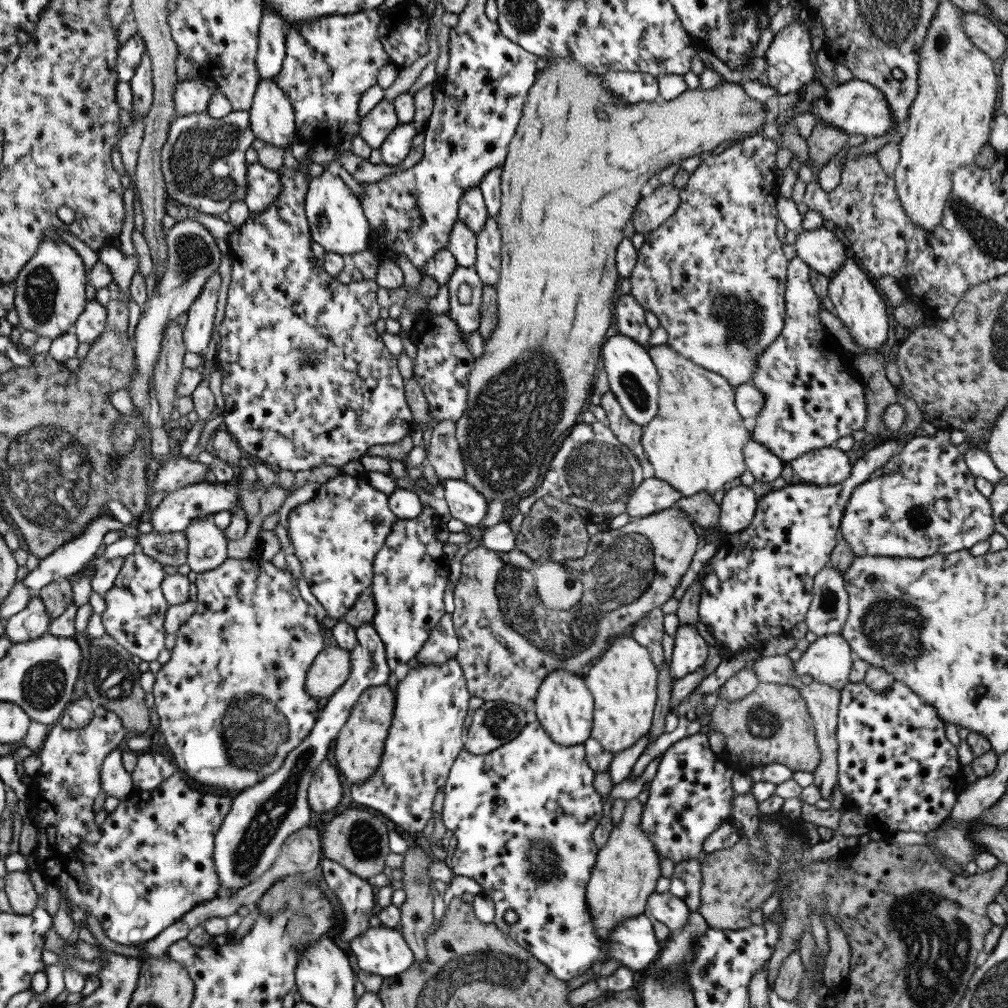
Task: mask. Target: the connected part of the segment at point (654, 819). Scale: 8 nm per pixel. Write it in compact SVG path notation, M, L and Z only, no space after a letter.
M703 731L682 738L664 752L657 773L650 783L650 797L642 811L642 832L654 844L654 850L661 859L670 858L675 864L684 860L701 859L706 838L722 824L730 823L732 801L736 794L732 788L732 780L736 771L723 763L719 756L720 754L710 749L708 735Z

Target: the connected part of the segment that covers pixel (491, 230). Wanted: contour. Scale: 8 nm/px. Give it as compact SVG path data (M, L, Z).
M488 216L476 238L477 258L474 267L483 284L495 287L501 272L501 232L497 220Z

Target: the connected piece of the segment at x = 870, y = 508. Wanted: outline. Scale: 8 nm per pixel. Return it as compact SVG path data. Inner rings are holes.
M949 431L935 435L913 437L903 448L903 461L896 472L870 476L859 484L848 499L841 518L839 533L849 544L855 557L888 556L891 558L924 559L969 550L976 543L986 541L994 533L994 520L989 497L982 496L975 485L964 458L963 448L952 443Z

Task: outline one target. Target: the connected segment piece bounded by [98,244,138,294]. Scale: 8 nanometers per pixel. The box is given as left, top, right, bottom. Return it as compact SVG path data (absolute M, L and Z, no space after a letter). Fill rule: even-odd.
M106 245L98 250L98 260L108 266L120 292L130 294L132 277L138 273L138 255L126 256L116 246Z

